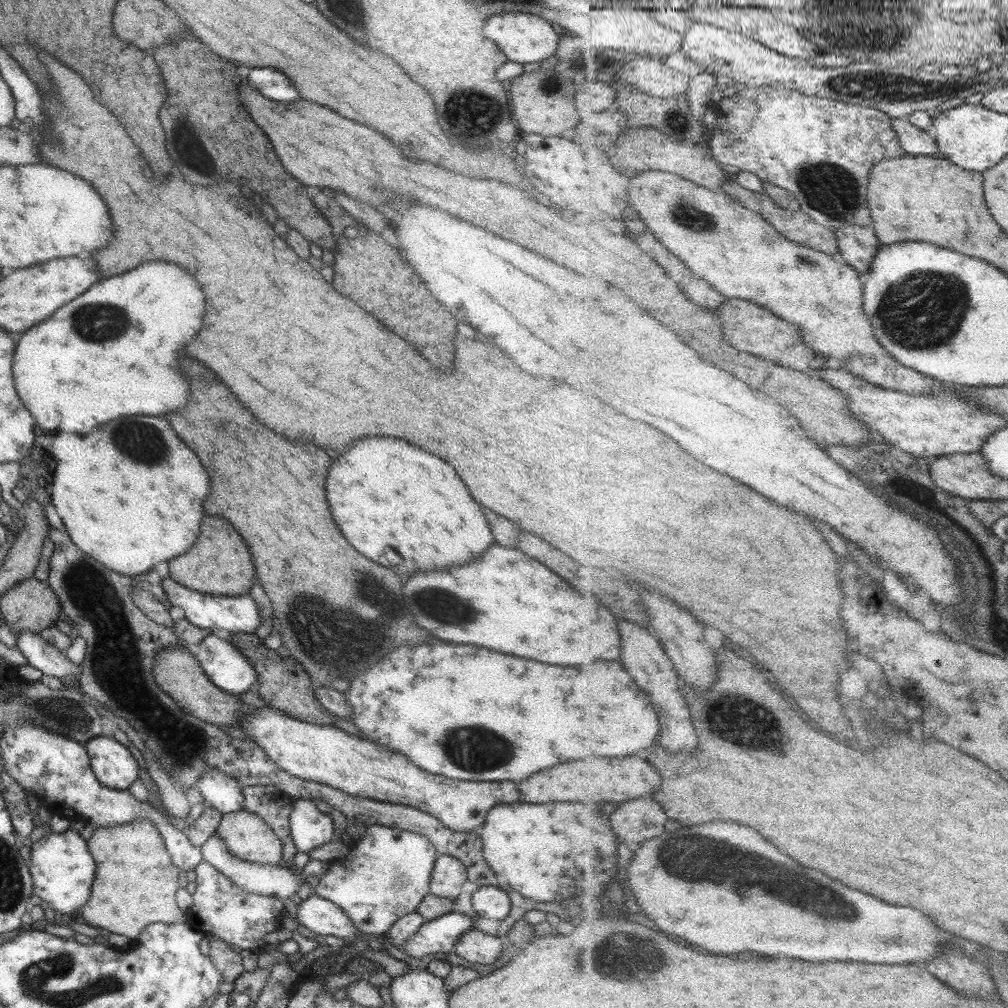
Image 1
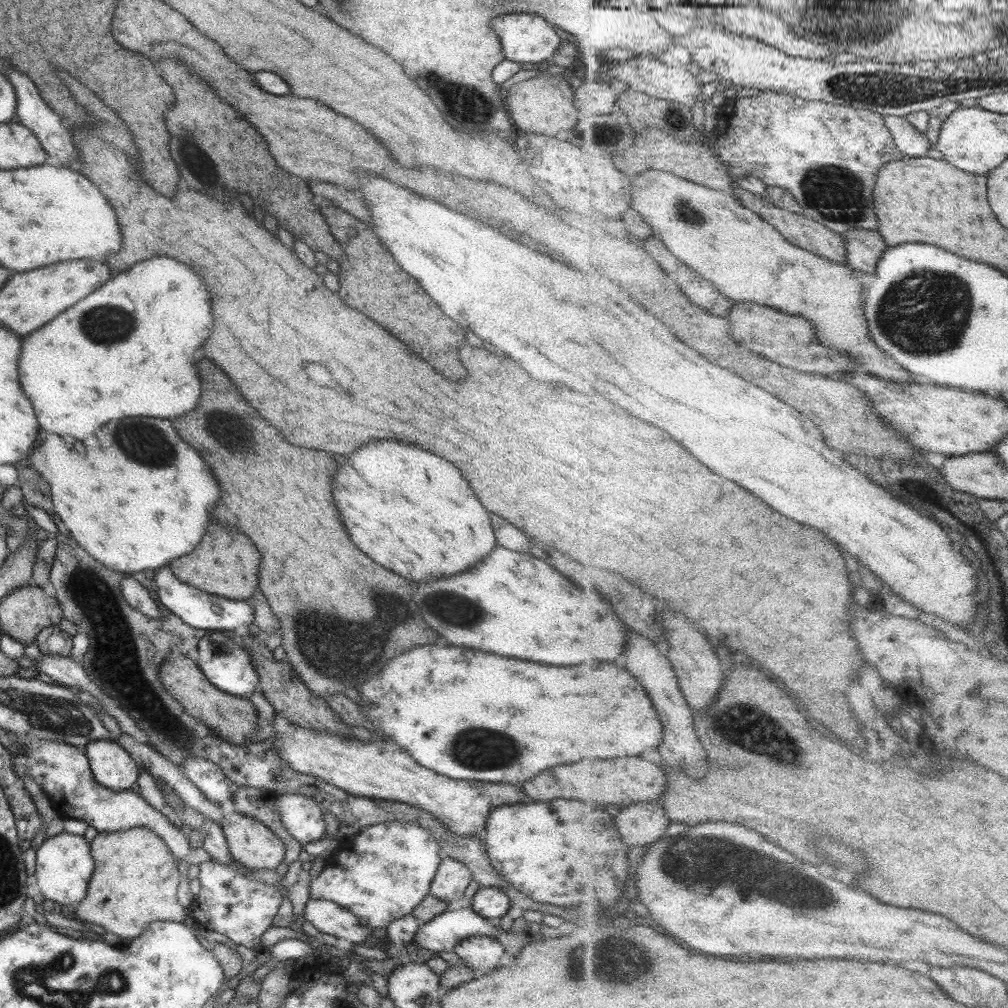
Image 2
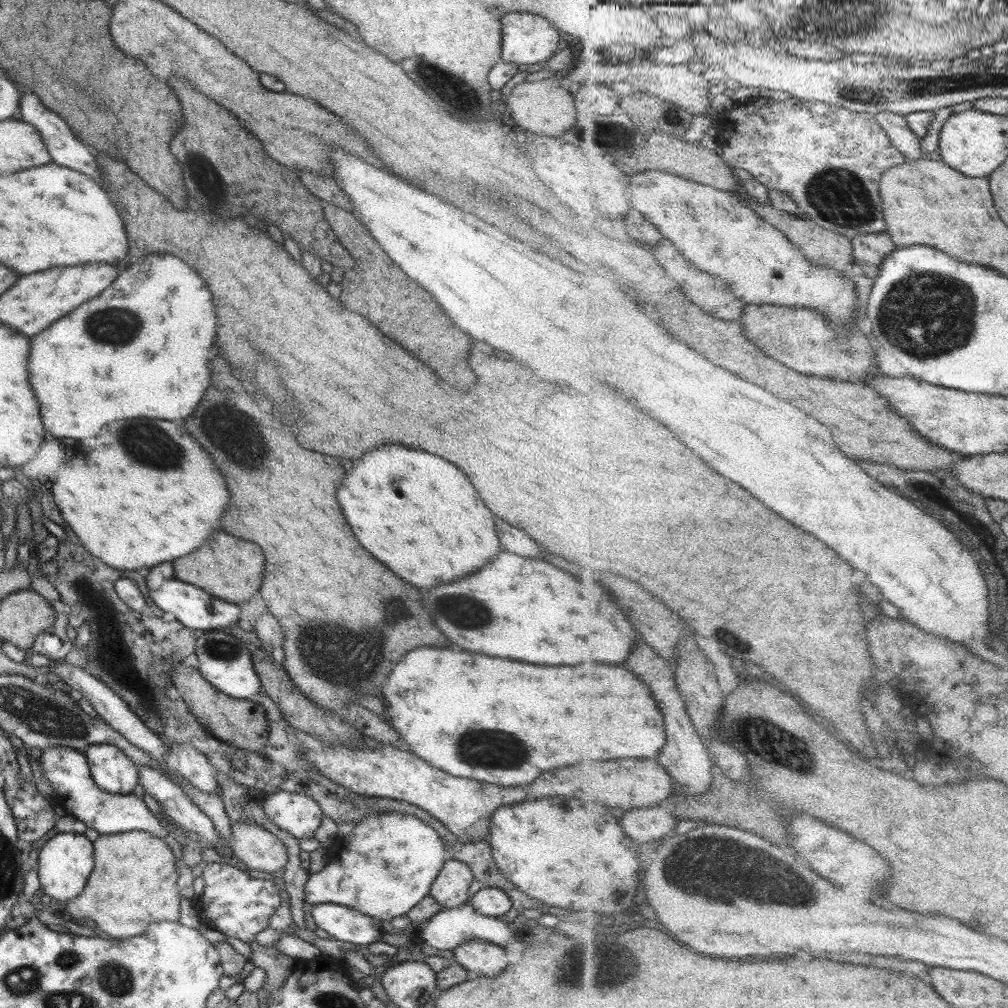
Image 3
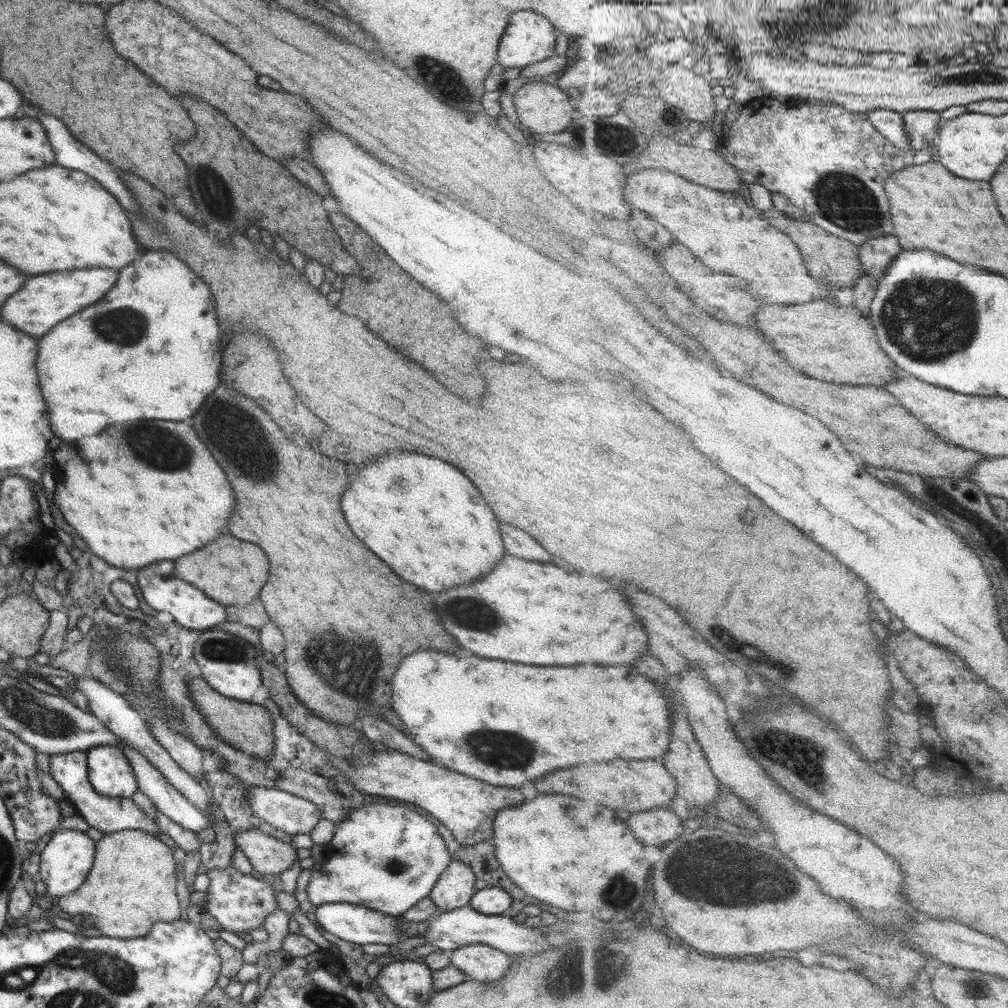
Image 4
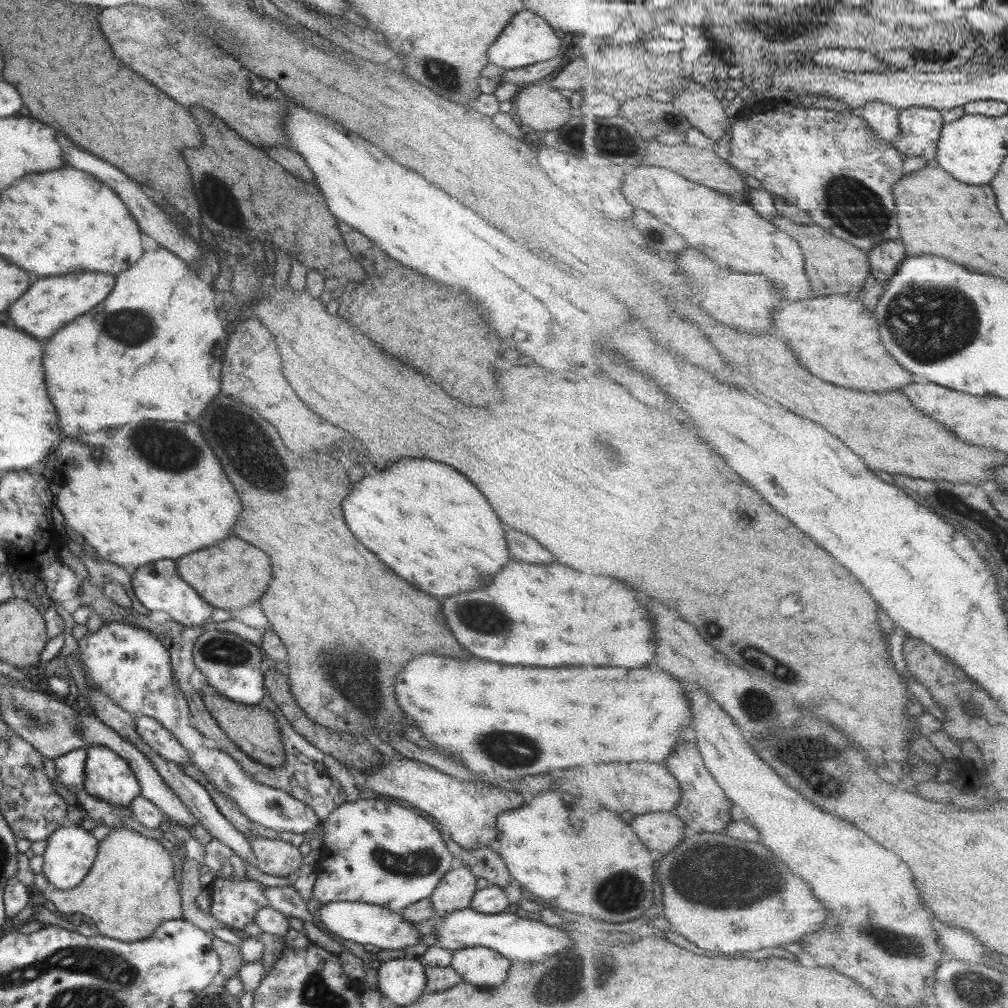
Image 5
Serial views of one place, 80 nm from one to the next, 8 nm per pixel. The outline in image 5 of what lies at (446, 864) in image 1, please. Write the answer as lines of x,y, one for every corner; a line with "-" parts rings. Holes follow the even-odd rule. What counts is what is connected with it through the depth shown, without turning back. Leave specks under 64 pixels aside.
467,867
449,869
428,896
432,909
437,916
443,917
470,908
470,902
475,894
476,878

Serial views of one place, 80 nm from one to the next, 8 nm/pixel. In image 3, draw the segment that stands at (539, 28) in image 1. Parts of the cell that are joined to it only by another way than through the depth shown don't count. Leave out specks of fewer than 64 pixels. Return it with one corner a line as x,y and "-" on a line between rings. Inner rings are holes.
510,12
500,18
500,61
509,64
537,64
549,59
563,44
563,37
546,18
526,12

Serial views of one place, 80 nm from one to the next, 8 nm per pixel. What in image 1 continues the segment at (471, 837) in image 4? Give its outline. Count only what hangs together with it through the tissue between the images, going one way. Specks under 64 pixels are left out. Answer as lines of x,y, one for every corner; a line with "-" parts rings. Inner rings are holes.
273,704
244,713
239,730
243,730
247,740
259,746
272,763
291,776
318,782
351,796
410,806
430,814
455,832
478,830
491,807
511,804
520,798
513,782
475,782
440,777
421,770
404,754
371,744
337,726
301,722
283,714

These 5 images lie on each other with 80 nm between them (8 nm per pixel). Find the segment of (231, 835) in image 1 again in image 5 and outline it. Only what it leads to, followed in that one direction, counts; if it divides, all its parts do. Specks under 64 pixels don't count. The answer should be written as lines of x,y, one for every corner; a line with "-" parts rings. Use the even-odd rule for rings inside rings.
246,838
255,855
256,868
271,876
292,876
302,865
301,854
294,845
280,838

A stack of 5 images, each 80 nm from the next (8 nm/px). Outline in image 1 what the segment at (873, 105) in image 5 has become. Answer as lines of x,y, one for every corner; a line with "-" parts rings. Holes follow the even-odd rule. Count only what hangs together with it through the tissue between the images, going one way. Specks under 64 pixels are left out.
906,117
893,118
895,131
899,132
903,148
907,154
916,156
933,156
940,152
936,138
930,132
922,130

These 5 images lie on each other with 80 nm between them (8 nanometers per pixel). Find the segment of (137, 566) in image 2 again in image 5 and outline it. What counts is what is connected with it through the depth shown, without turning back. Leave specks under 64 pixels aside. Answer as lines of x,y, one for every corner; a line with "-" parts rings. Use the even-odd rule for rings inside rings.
147,420
147,422
141,422
141,426
135,426
135,428
105,428
105,430
99,430
95,434
81,434
77,444
75,444
75,438
63,438
59,442
59,446
55,448
55,452
53,452
53,460
63,464
65,478
67,478
67,474
73,476
73,482
71,480
69,480
69,484
65,482
61,486
61,492
55,496
57,510
63,514
67,526
87,540
87,544
93,548
95,556
125,569
131,570
138,566
146,565
148,562
155,562
161,559
171,558
173,561
176,561
179,556
183,556
187,552
193,552
193,550
217,544
219,540
223,540
223,538
227,538
231,534
231,528
233,528
233,524
235,524
235,520
239,516
239,510
241,510
241,504
239,504
235,488
225,478
219,460
209,450
207,442
201,438
199,427
195,422
177,424
177,422

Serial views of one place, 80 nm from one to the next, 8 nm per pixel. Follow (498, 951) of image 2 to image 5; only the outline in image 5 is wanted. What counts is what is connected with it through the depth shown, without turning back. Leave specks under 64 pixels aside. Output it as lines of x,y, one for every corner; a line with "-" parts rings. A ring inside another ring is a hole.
483,946
452,951
450,967
467,982
482,989
497,988
505,979
510,961

